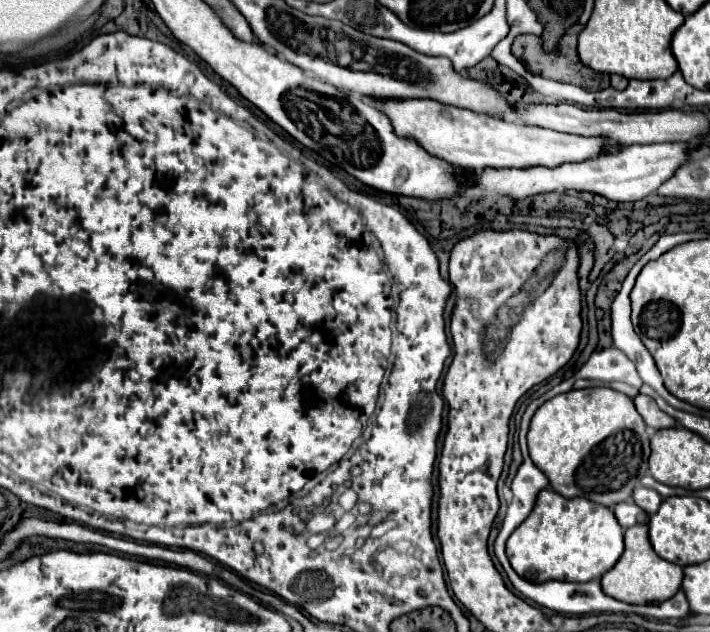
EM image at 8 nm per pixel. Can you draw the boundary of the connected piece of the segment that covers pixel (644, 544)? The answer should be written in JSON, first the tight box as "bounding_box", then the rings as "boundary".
{"bounding_box":[600,525,684,605],"boundary":[[[634,525],[626,529],[624,543],[626,543],[626,549],[622,557],[600,581],[604,593],[618,601],[636,603],[636,605],[638,603],[640,605],[642,603],[662,603],[664,599],[670,599],[682,585],[682,577],[684,577],[682,567],[676,567],[674,563],[664,563],[664,559],[660,559],[656,551],[652,551],[652,543],[648,543],[646,525]]]}

